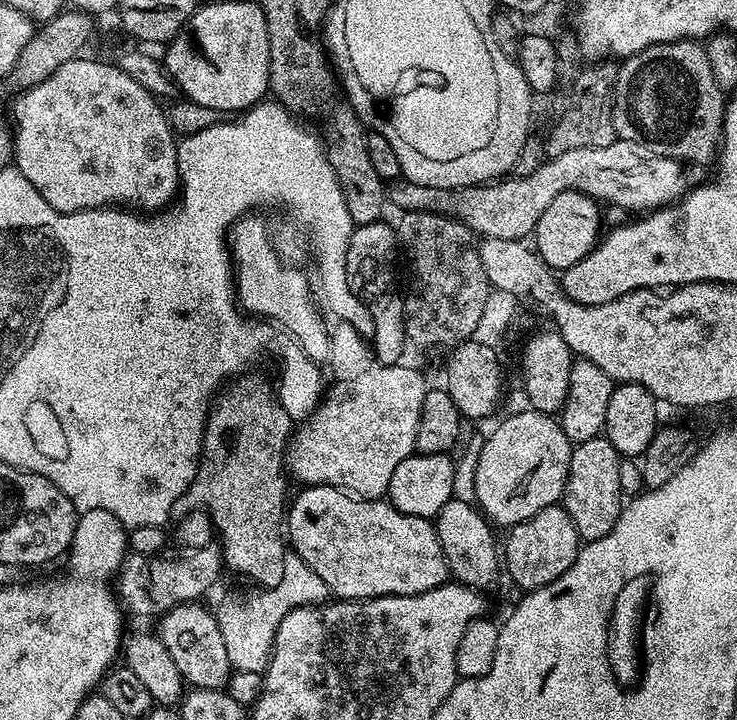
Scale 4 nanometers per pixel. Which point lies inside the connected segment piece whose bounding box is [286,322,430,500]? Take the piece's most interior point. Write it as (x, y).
(353, 439)

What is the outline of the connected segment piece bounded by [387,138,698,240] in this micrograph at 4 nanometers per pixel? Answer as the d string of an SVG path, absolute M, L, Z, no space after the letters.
M616 139L610 146L586 146L582 150L566 150L566 154L545 159L529 177L501 178L470 188L435 188L418 186L406 179L387 185L388 200L401 213L435 212L441 217L460 220L473 233L487 238L524 240L538 226L538 218L554 198L563 192L581 192L616 208L629 208L632 214L667 208L675 204L697 183L697 169L685 161L654 154L638 142Z

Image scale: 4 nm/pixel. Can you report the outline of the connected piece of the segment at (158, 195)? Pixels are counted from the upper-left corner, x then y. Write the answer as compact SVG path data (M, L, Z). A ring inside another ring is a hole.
M77 58L58 66L50 78L15 97L14 164L46 198L55 212L123 206L151 214L167 209L182 187L178 174L177 137L161 101L115 63Z

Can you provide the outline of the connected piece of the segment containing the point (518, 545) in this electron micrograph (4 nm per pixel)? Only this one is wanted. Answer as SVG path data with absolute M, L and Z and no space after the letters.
M559 503L546 506L534 514L534 518L526 518L526 522L518 522L507 529L502 540L502 568L518 587L524 588L525 593L535 588L546 586L554 582L574 562L574 558L581 550L582 541L570 514Z

